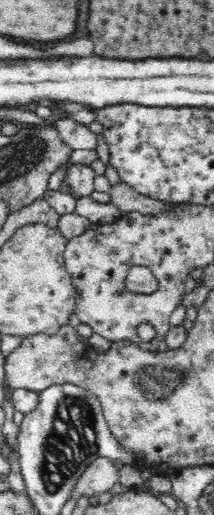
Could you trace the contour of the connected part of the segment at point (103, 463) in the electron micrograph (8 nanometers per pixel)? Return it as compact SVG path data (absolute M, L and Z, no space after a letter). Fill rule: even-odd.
M96 458L83 471L77 480L71 497L99 496L103 492L111 491L114 484L119 482L119 466L113 458Z

